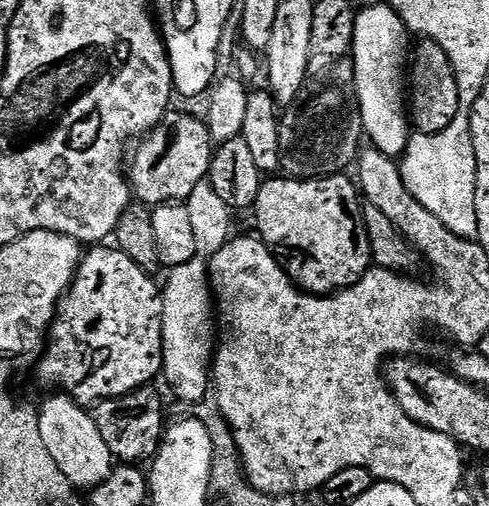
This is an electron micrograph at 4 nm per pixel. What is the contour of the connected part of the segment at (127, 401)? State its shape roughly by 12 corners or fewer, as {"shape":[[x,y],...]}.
{"shape":[[153,386],[96,403],[114,461],[157,453],[167,425]]}

